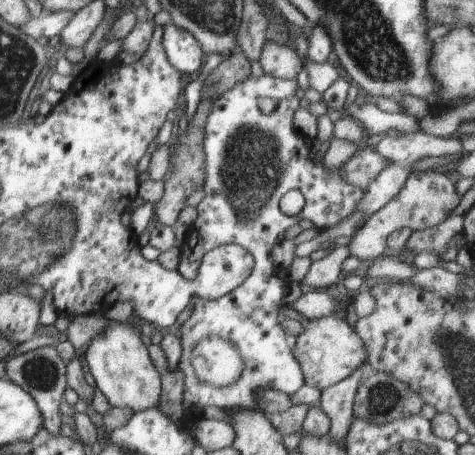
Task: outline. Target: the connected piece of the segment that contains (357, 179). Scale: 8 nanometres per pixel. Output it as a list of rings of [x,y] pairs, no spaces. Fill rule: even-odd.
[[[366,146],[363,149],[359,148],[339,169],[349,184],[365,191],[369,184],[374,184],[375,178],[383,168],[385,168],[385,158],[377,149]]]

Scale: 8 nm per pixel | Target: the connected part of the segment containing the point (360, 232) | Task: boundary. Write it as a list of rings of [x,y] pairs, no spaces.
[[[434,169],[413,171],[407,175],[399,192],[379,210],[368,216],[368,219],[353,232],[348,244],[348,256],[356,256],[359,260],[373,260],[387,252],[387,238],[403,227],[411,231],[420,231],[437,226],[443,222],[455,206],[459,206],[459,190],[455,190],[457,178],[447,177]]]

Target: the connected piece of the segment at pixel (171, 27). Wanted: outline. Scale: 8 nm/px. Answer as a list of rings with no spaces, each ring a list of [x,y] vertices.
[[[173,22],[164,27],[164,47],[170,63],[186,76],[204,65],[206,58],[202,43]]]

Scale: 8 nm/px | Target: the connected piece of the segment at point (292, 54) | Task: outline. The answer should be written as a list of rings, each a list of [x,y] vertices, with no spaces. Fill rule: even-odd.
[[[267,41],[260,56],[260,66],[263,72],[282,79],[303,79],[303,59],[299,54],[277,41]]]

